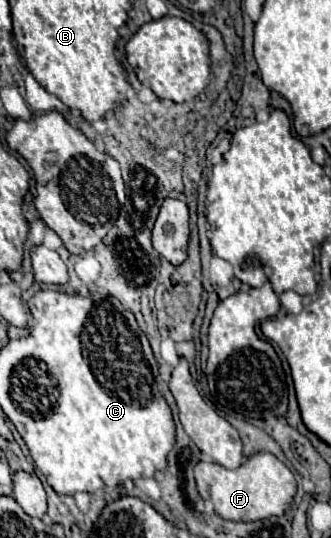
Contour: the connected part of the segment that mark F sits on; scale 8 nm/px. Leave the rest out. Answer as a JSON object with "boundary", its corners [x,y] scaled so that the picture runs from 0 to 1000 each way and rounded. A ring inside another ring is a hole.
{"boundary":[[[773,840],[743,848],[737,859],[707,874],[689,874],[647,859],[598,859],[586,870],[586,892],[598,918],[647,941],[647,952],[707,970],[852,959],[894,918],[888,881],[858,859],[810,840]]]}

